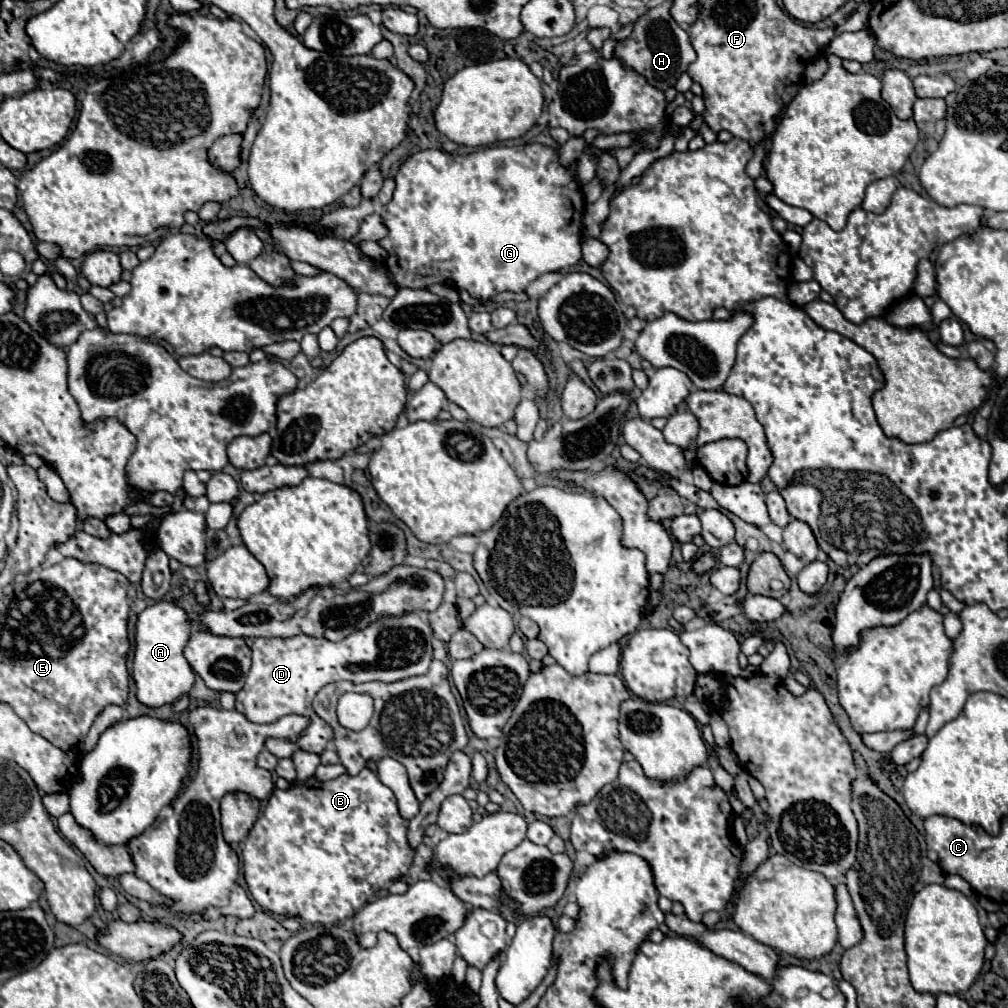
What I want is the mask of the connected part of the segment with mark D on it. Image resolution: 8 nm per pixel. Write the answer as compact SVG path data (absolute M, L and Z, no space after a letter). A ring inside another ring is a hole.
M408 613L402 617L382 617L380 621L372 623L370 627L352 633L350 637L342 639L340 643L332 643L328 639L314 639L308 635L296 635L288 639L254 639L252 645L252 669L246 677L246 683L242 691L236 693L236 711L240 711L248 721L252 723L274 723L284 715L296 713L310 717L310 727L304 731L304 735L298 739L298 743L290 743L284 739L268 739L266 749L276 757L292 757L296 751L308 751L320 755L328 743L332 741L334 733L328 723L324 723L312 709L314 695L328 683L336 681L352 681L352 683L364 683L364 681L382 681L382 683L394 683L408 677L424 675L428 673L430 661L432 661L432 629L420 619L418 613Z

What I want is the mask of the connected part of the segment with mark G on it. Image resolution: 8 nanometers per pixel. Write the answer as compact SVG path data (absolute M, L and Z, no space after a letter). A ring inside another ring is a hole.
M518 145L518 147L488 147L470 155L450 155L438 149L426 149L416 155L412 155L402 169L396 175L396 191L394 197L388 205L384 205L382 219L384 225L388 227L388 237L378 241L386 251L386 267L394 275L394 281L398 287L412 287L412 289L426 289L432 283L450 283L456 289L468 291L472 297L494 297L502 291L512 291L512 293L522 293L528 283L532 283L536 277L552 271L566 271L568 267L576 265L582 258L581 253L581 229L582 229L582 211L584 211L584 199L576 181L576 171L574 169L564 169L558 161L558 153L546 145ZM502 159L504 165L502 169L496 167L496 161Z

